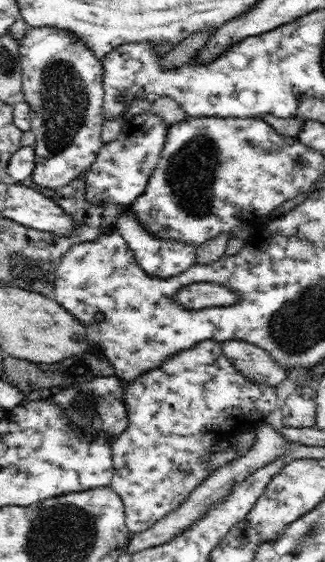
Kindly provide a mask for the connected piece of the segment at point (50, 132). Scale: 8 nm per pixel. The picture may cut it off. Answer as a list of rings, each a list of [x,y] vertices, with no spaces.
[[[34,27],[18,41],[25,102],[31,108],[31,130],[35,133],[35,168],[32,181],[40,188],[58,189],[86,173],[105,145],[101,133],[104,118],[103,63],[74,33],[57,27]]]

